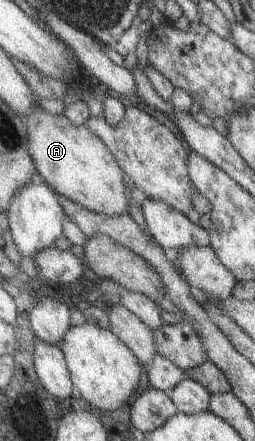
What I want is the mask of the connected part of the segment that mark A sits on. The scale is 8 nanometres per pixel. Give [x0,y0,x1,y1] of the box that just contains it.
[24,107,132,216]

